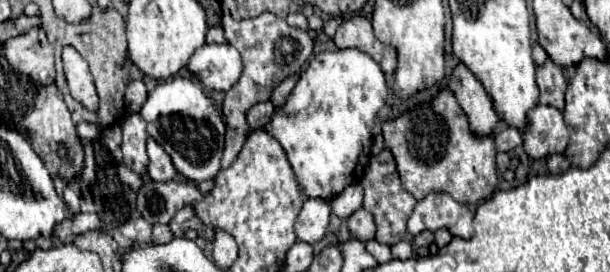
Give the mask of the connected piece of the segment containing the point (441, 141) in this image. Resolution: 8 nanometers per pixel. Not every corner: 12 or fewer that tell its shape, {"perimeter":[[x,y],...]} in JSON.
{"perimeter":[[450,89],[382,123],[418,201],[486,201],[494,133],[476,135]]}

